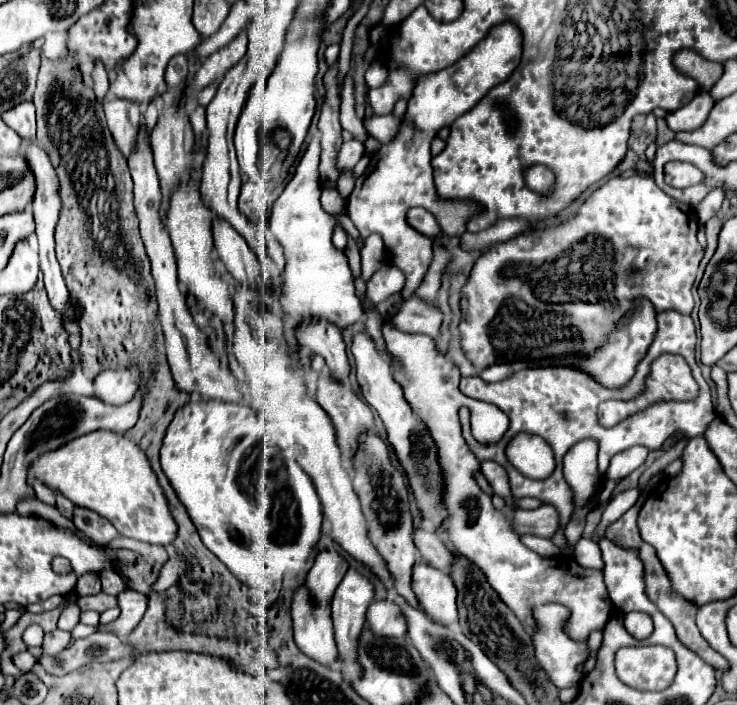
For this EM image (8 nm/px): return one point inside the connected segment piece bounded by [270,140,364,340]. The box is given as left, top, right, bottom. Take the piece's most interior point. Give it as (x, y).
(316, 285)

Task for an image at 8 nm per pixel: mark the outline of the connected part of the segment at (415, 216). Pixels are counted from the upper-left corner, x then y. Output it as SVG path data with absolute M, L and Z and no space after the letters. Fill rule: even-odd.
M410 208L406 218L408 218L408 224L414 230L418 230L418 232L422 232L426 236L434 236L434 234L440 232L440 226L436 224L434 216L428 210L424 210L424 208Z

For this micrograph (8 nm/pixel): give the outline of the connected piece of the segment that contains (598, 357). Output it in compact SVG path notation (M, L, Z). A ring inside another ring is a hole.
M642 296L634 298L624 320L620 320L620 324L616 324L616 328L612 330L612 336L608 336L608 344L604 344L600 352L586 356L586 360L578 368L594 376L606 388L620 388L634 376L634 368L640 362L640 358L646 354L654 338L654 332L656 332L656 310L652 308L652 302Z

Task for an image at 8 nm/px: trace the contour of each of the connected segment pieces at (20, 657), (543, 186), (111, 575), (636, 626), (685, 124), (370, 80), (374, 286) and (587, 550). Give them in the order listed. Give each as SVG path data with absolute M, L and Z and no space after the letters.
M20 652L20 654L16 654L16 656L14 656L14 664L16 664L16 668L18 668L18 670L28 672L28 670L36 664L36 656L32 656L30 652Z
M534 164L532 168L528 168L528 172L524 172L524 180L530 190L542 194L542 192L550 192L554 184L554 174L546 166Z
M112 568L103 570L100 574L100 579L102 590L107 591L112 595L117 596L126 588L126 583L123 585L123 578L116 570L112 570Z
M630 612L630 614L624 614L624 626L638 640L648 638L652 634L652 628L654 628L652 618L646 612Z
M698 92L690 104L686 104L684 108L680 108L676 112L670 112L666 116L666 122L668 122L670 130L674 130L674 132L696 130L708 118L712 104L714 104L714 100L712 100L712 96L708 96L708 92Z
M372 62L365 73L365 82L368 88L377 88L386 82L388 69L380 62Z
M385 264L366 282L366 296L372 304L378 304L392 294L401 292L405 281L406 278L399 268L393 264Z
M580 538L576 542L573 557L584 568L602 568L604 566L602 558L600 558L600 548L598 548L598 544L594 540Z

